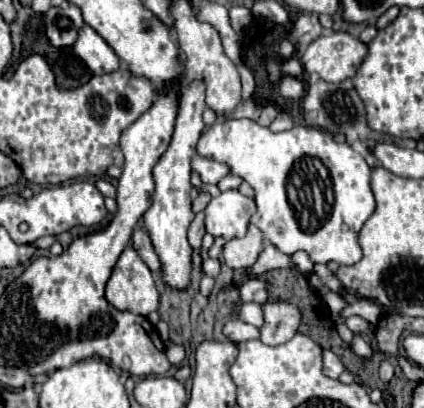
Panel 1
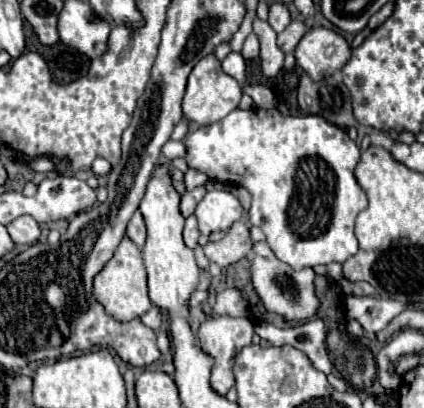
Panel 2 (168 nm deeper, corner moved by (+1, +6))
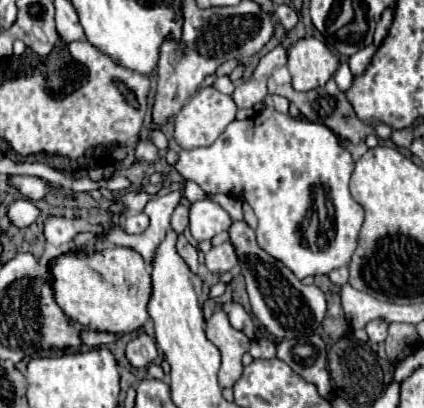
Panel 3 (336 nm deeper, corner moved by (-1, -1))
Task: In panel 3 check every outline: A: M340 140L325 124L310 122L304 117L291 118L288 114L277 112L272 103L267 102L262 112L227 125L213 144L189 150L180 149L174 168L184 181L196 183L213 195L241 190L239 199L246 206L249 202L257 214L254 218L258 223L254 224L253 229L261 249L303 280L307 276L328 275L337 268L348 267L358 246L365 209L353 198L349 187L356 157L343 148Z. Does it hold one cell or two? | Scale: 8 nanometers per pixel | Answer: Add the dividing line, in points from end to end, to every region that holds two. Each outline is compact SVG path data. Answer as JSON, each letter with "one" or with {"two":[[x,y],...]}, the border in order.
{"A":"one"}

